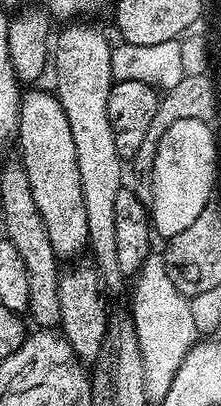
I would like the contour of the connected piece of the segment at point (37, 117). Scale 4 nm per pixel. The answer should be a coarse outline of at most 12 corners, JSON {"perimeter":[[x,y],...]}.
{"perimeter":[[22,94],[16,146],[52,251],[87,248],[68,115]]}

